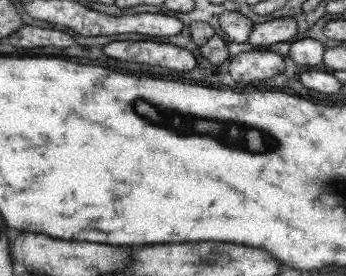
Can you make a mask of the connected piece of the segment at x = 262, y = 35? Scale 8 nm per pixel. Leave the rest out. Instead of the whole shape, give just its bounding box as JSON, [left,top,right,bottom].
[247,16,297,46]

